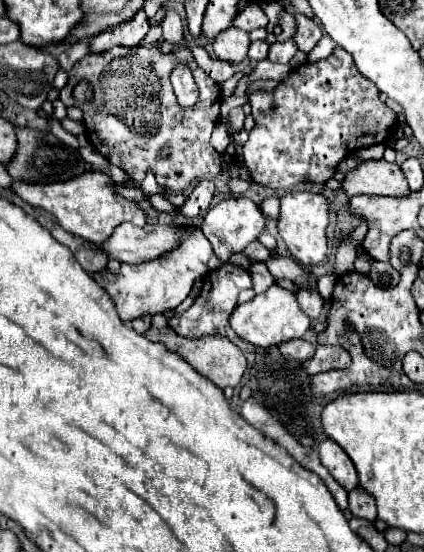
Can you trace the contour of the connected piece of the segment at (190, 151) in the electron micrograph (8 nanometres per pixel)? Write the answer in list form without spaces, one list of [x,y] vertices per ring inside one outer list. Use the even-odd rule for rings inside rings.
[[[139,45],[139,47],[113,47],[107,53],[87,55],[81,61],[77,61],[75,67],[69,71],[67,85],[61,89],[59,99],[67,107],[79,107],[85,113],[83,123],[87,127],[89,141],[95,147],[95,151],[99,151],[103,157],[107,157],[107,161],[111,161],[113,165],[121,167],[127,175],[131,175],[137,181],[143,181],[147,173],[153,173],[155,179],[157,179],[157,183],[161,187],[165,187],[167,191],[185,193],[199,179],[215,179],[223,171],[223,157],[209,143],[211,131],[213,131],[213,127],[217,125],[217,119],[219,119],[219,109],[221,109],[219,93],[221,93],[219,85],[195,63],[193,53],[191,53],[189,47],[187,49],[181,49],[177,55],[175,53],[173,55],[171,53],[169,55],[163,55],[157,45],[147,45],[147,47],[141,47]],[[179,63],[185,63],[191,69],[193,79],[195,79],[195,83],[199,87],[199,99],[197,99],[197,103],[193,107],[181,107],[177,103],[177,97],[175,97],[173,87],[171,87],[171,81],[169,81],[171,71]],[[81,79],[91,81],[93,91],[95,91],[93,101],[81,103],[81,101],[77,101],[73,97],[73,87]],[[161,147],[167,147],[169,149],[169,155],[167,157],[161,157],[159,155]]]

